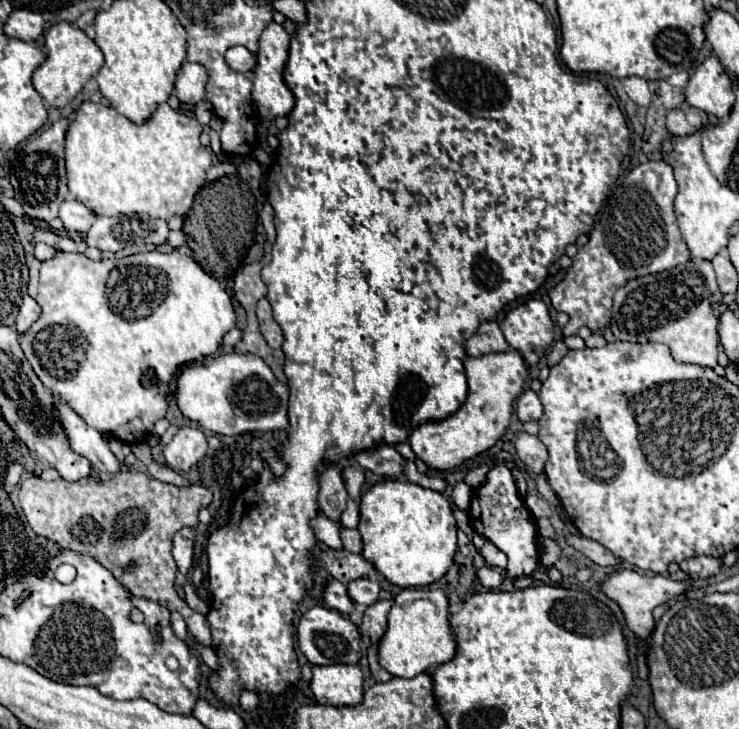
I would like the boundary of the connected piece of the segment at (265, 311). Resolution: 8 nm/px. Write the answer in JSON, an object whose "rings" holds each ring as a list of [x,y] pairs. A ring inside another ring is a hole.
{"rings":[[[260,299],[258,301],[258,309],[256,309],[256,315],[258,315],[258,323],[260,323],[260,331],[266,339],[266,343],[272,347],[272,349],[280,349],[284,337],[282,337],[282,329],[280,325],[274,321],[272,317],[272,307],[266,299]]]}

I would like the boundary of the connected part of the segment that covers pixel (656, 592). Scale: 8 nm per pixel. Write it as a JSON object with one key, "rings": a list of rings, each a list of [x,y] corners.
{"rings":[[[622,569],[614,575],[608,575],[608,579],[602,583],[602,591],[606,593],[606,597],[610,597],[612,601],[616,601],[620,605],[626,627],[632,633],[636,633],[640,639],[646,639],[652,633],[652,609],[658,605],[664,605],[666,599],[676,597],[688,589],[692,589],[690,581],[674,581],[664,575],[646,577],[646,575],[638,575],[636,571],[630,571],[630,569]]]}

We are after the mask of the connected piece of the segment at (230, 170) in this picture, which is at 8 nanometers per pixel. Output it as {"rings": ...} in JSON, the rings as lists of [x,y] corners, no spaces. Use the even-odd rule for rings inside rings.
{"rings":[[[218,163],[207,171],[207,181],[212,182],[220,177],[231,174],[236,174],[234,165],[230,165],[230,163]]]}

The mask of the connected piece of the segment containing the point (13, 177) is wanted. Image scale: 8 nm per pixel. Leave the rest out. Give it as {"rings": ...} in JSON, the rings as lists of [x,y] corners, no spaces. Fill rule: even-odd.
{"rings":[[[60,119],[38,137],[20,143],[14,151],[8,153],[8,179],[14,187],[14,199],[22,205],[24,213],[30,219],[40,219],[48,223],[50,219],[58,217],[58,207],[68,195],[64,173],[64,133],[68,123],[70,119]]]}

